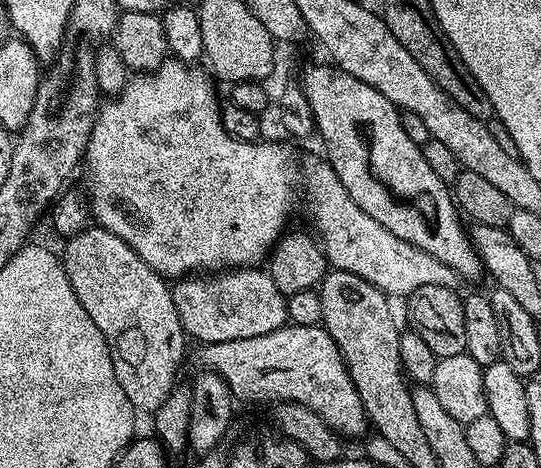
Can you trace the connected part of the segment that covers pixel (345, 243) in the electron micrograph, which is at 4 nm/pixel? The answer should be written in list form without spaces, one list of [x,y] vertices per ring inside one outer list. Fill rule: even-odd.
[[[169,58],[155,72],[133,75],[118,98],[101,103],[96,125],[92,128],[92,137],[88,148],[84,151],[83,158],[86,168],[88,164],[88,192],[92,195],[90,212],[99,227],[110,230],[110,234],[116,234],[118,238],[122,238],[122,242],[126,242],[126,246],[130,246],[130,250],[134,250],[134,254],[138,254],[138,258],[142,258],[142,262],[146,262],[146,266],[150,266],[158,275],[165,278],[187,278],[193,274],[219,274],[225,270],[259,265],[261,263],[259,260],[263,261],[271,253],[277,240],[289,227],[288,215],[291,214],[292,207],[299,202],[300,191],[304,188],[304,200],[308,203],[309,210],[312,211],[312,220],[316,223],[317,230],[315,229],[315,231],[318,233],[319,243],[324,249],[324,257],[328,259],[329,265],[335,271],[358,274],[358,278],[366,278],[366,282],[378,286],[378,290],[382,290],[384,295],[389,298],[395,298],[395,296],[406,298],[422,286],[457,287],[458,277],[454,270],[450,270],[450,266],[438,262],[438,258],[434,258],[434,254],[426,254],[426,250],[398,238],[398,234],[390,234],[390,230],[386,230],[386,226],[382,226],[382,222],[374,222],[374,218],[370,218],[370,214],[366,214],[366,210],[362,210],[362,206],[358,206],[358,202],[354,202],[354,198],[350,198],[346,186],[342,186],[338,174],[327,159],[320,157],[319,160],[318,157],[312,156],[308,160],[308,165],[303,168],[299,158],[296,157],[295,150],[287,148],[289,146],[287,143],[253,142],[231,136],[220,117],[222,100],[216,97],[215,86],[217,87],[217,85],[210,79],[209,73],[204,72],[199,72],[191,63]]]

